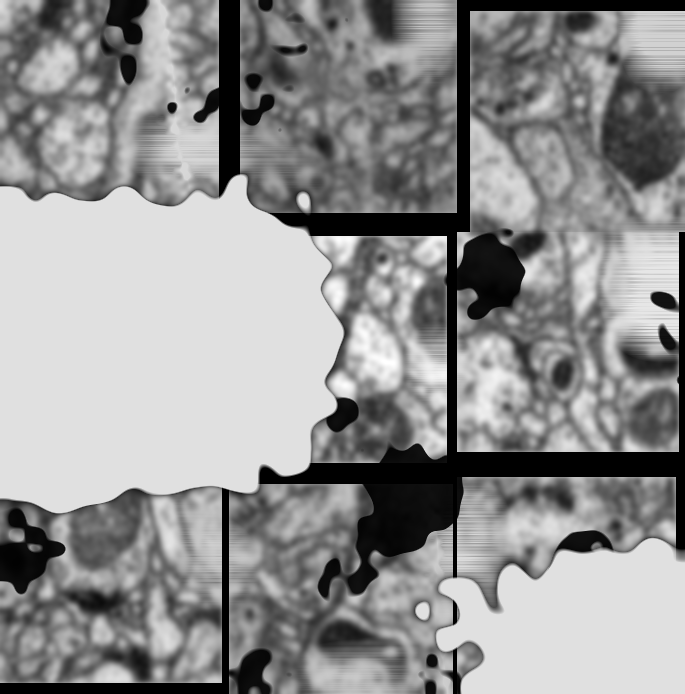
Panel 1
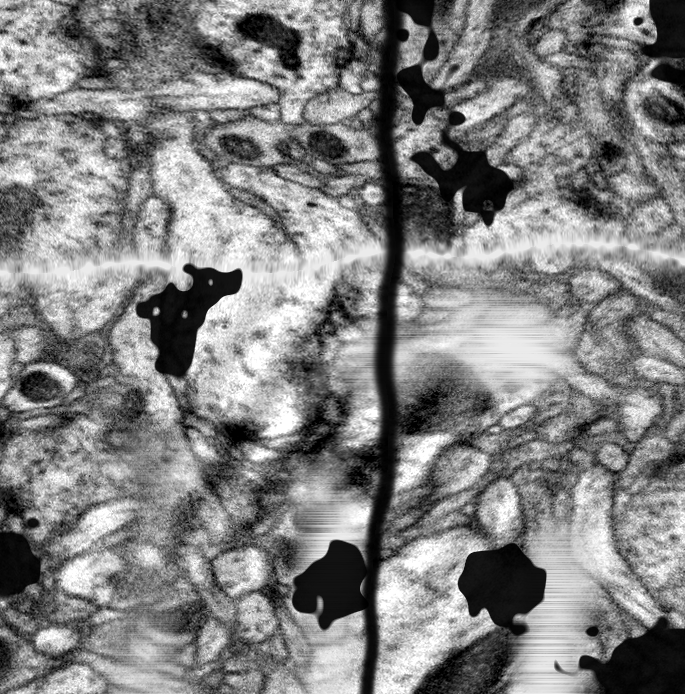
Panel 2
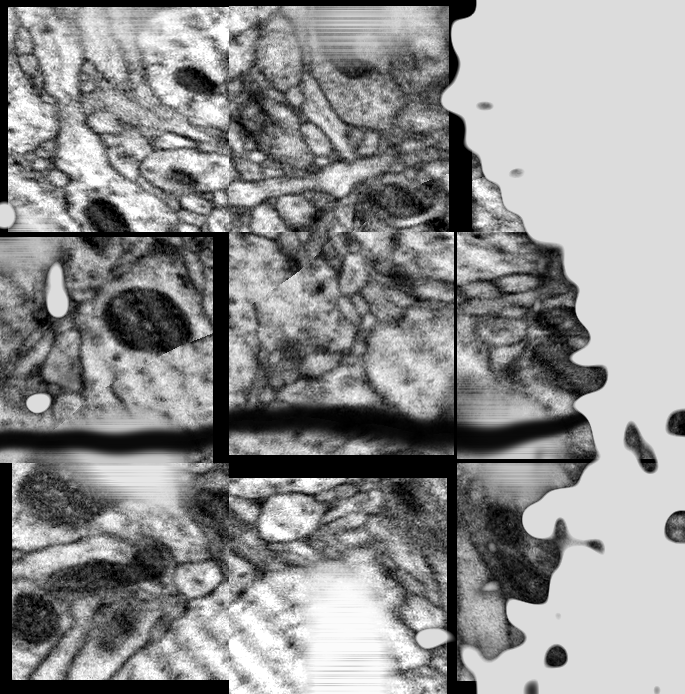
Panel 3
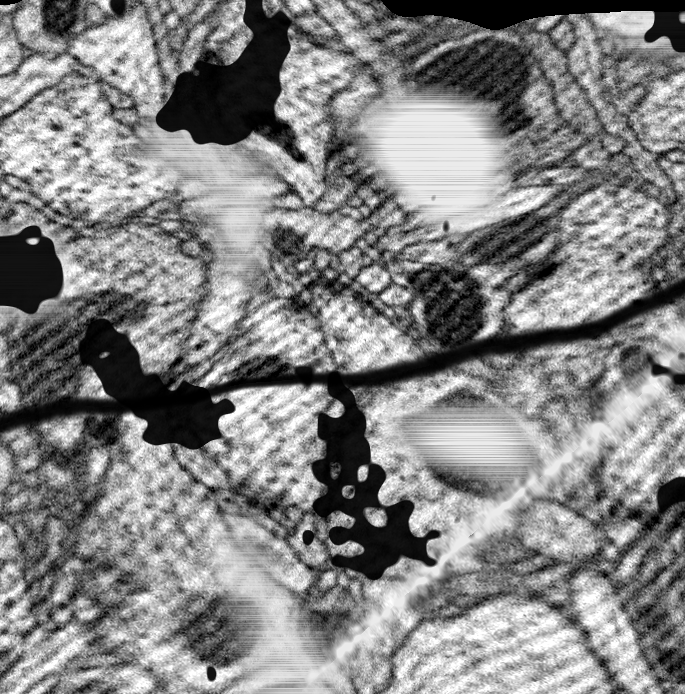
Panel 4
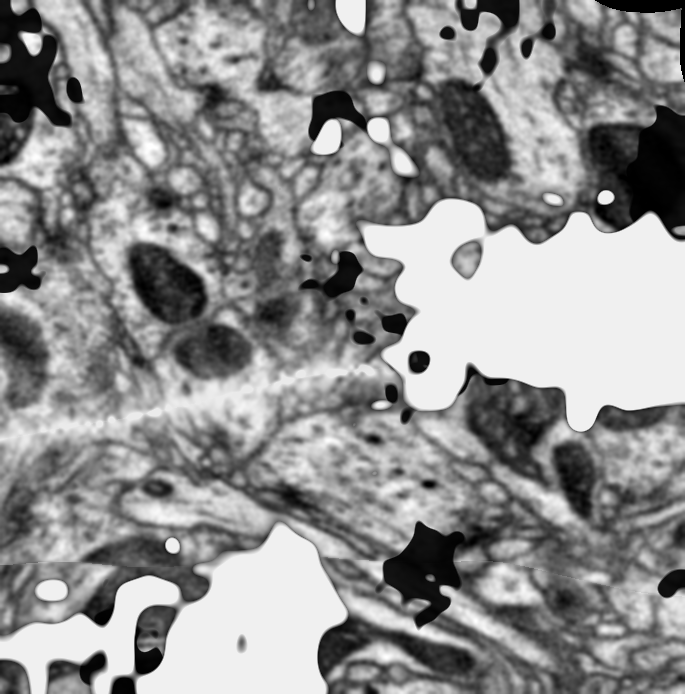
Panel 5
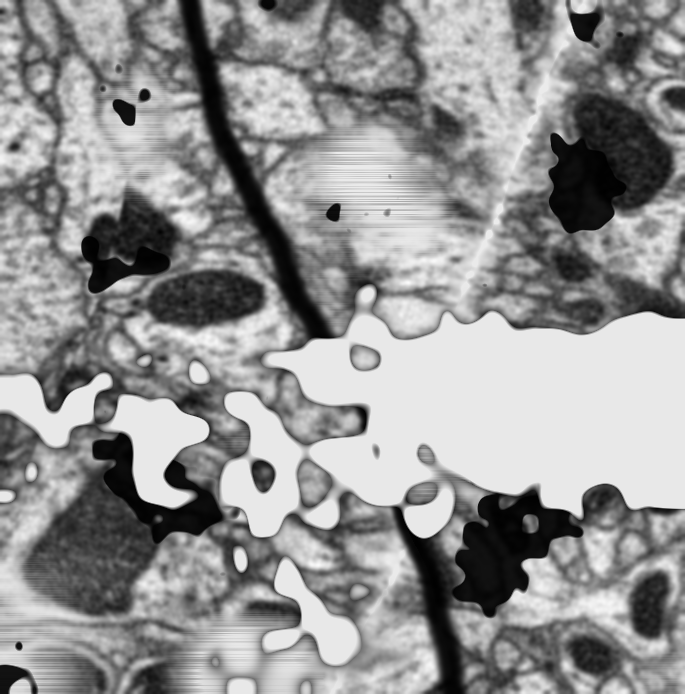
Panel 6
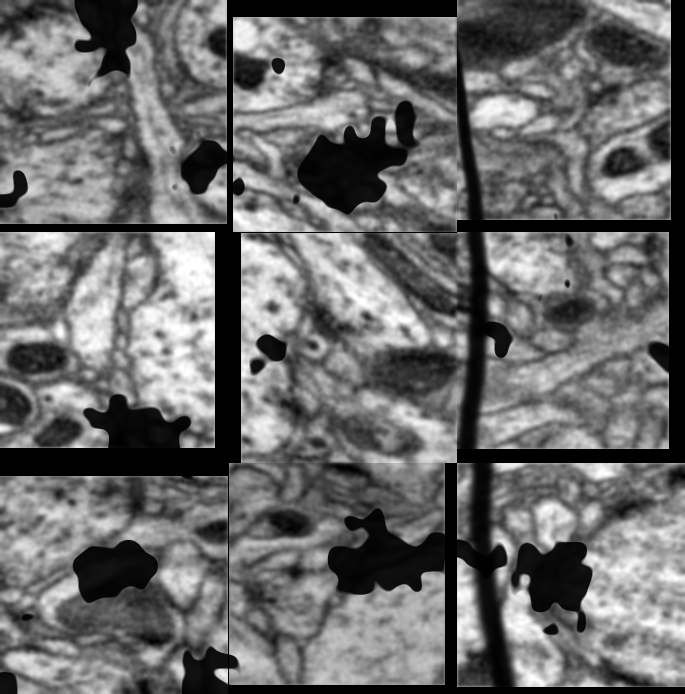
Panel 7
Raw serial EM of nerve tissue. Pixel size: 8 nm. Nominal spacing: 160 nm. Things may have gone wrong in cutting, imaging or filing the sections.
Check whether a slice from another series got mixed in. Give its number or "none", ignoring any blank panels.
1

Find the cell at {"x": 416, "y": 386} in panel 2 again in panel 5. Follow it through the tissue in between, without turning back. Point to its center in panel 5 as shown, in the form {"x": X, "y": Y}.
{"x": 360, "y": 471}

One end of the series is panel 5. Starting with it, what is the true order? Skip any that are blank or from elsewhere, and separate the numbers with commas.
5, 6, 3, 4, 2, 7

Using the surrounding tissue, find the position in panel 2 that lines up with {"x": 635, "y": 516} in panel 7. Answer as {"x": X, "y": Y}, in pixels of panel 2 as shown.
{"x": 675, "y": 468}

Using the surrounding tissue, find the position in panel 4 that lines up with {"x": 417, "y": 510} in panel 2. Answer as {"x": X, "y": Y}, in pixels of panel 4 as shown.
{"x": 488, "y": 548}

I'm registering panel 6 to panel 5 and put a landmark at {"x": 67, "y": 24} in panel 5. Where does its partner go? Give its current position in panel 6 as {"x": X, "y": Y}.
{"x": 33, "y": 13}

